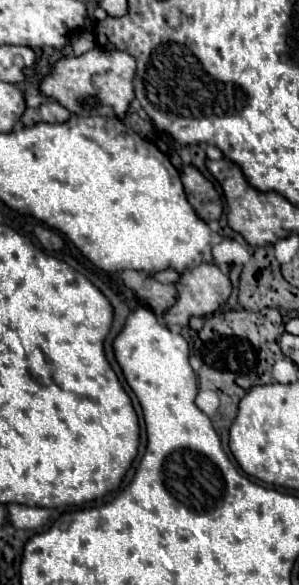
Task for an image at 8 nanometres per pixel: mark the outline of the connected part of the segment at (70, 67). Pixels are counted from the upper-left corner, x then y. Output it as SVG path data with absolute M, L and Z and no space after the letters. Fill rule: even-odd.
M92 48L80 56L62 56L54 68L42 76L38 88L48 98L60 102L64 108L68 108L76 116L116 116L124 118L130 100L134 98L134 58L130 54L120 50L102 50ZM102 90L104 90L104 102L102 102Z

